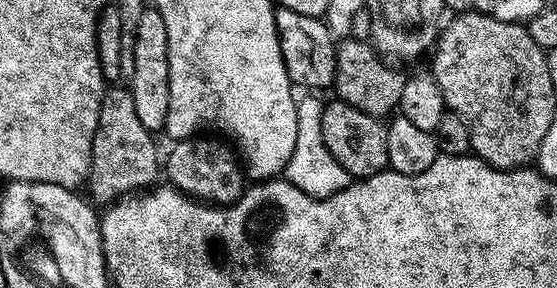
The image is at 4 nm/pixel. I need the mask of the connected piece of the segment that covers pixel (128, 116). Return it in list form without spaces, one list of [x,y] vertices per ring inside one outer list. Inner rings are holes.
[[[109,86],[102,97],[100,124],[94,133],[92,160],[88,170],[87,186],[92,186],[90,199],[93,204],[111,205],[129,195],[143,192],[162,175],[162,155],[156,152],[153,132],[138,121],[134,110],[134,97],[127,86]]]

